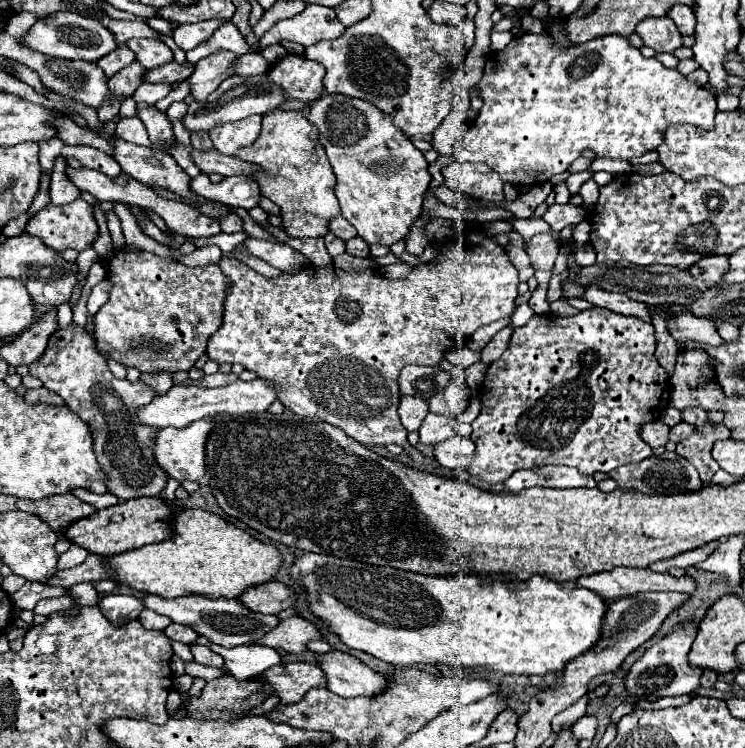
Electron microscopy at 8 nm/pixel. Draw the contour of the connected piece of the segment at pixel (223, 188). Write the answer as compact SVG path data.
M199 174L191 180L191 190L205 198L205 200L217 200L227 206L241 206L245 210L257 206L259 202L259 186L249 176L231 176L223 178L219 184L211 184L209 176Z

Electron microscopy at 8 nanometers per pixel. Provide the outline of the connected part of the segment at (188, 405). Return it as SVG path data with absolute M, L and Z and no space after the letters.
M255 378L251 382L237 380L223 388L199 388L199 386L173 386L167 394L155 396L151 404L137 408L137 418L143 426L151 428L183 428L201 418L213 418L217 414L245 414L245 412L265 412L277 400L275 388L263 380Z

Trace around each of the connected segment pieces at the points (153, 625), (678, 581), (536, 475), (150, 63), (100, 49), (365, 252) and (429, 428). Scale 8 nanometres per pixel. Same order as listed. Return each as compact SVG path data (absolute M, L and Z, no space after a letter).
M143 610L139 614L139 622L149 630L165 630L171 624L171 620L167 616L161 616L161 614L153 612L153 610Z
M613 568L609 572L581 576L577 586L587 588L603 596L603 600L615 600L621 596L647 592L647 590L663 590L663 592L693 592L695 582L689 576L673 578L669 574L655 574L649 568Z
M547 464L531 470L515 472L507 482L507 492L519 492L523 488L543 486L543 488L595 488L593 476L583 476L579 470L559 464Z
M133 38L127 42L127 46L135 52L137 62L143 68L157 68L161 64L167 64L173 60L173 52L169 46L165 46L161 40L151 38Z
M55 12L55 16L47 16L47 20L37 20L23 36L23 44L27 44L27 48L35 48L35 52L43 52L45 56L87 62L97 62L117 48L113 34L99 20L77 12Z
M359 236L347 240L345 246L347 246L347 254L351 254L351 256L361 256L361 258L369 256L369 246L365 240L359 240Z
M429 412L419 428L421 442L423 444L435 444L435 442L441 442L441 440L455 436L455 428L459 426L459 422L461 422L461 418L439 416L439 414Z

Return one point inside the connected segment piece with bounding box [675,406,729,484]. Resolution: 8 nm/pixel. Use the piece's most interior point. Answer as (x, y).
(696, 449)

